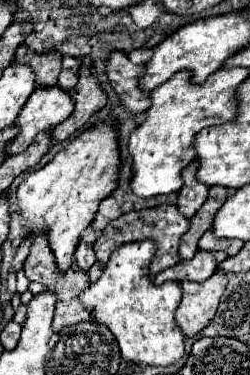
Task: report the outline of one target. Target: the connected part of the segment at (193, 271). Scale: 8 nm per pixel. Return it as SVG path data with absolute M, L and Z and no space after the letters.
M198 251L190 261L180 261L174 267L164 269L154 277L156 285L162 285L166 281L204 281L206 277L212 275L212 267L218 267L220 257L210 251Z

